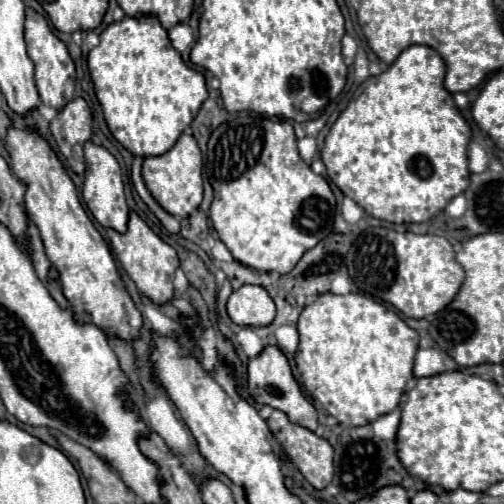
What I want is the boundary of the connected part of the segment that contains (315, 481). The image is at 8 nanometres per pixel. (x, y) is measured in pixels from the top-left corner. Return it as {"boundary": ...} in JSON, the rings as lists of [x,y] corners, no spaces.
{"boundary":[[[274,409],[272,415],[268,417],[268,427],[272,431],[272,435],[276,437],[276,441],[280,443],[280,447],[284,449],[284,453],[290,457],[290,461],[298,467],[298,471],[304,475],[304,479],[314,487],[314,489],[324,489],[330,481],[332,481],[332,445],[318,437],[316,433],[312,433],[310,429],[304,429],[300,425],[294,425],[288,421],[284,411]]]}

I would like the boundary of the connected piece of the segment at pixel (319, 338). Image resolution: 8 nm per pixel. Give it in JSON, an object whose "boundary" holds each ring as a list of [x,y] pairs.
{"boundary":[[[324,293],[300,313],[298,333],[300,347],[296,351],[296,367],[304,379],[304,387],[312,399],[322,403],[340,425],[368,425],[380,415],[386,415],[398,407],[406,391],[406,383],[412,379],[414,355],[418,351],[418,333],[410,329],[394,311],[364,295]]]}

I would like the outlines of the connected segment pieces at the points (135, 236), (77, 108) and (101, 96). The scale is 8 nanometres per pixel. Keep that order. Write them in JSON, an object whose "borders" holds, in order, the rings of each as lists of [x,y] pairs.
{"borders":[[[[130,211],[130,215],[128,215],[126,233],[108,229],[108,237],[110,237],[110,245],[112,245],[120,265],[124,267],[128,277],[136,283],[136,287],[154,303],[160,303],[160,305],[168,303],[170,297],[174,295],[172,281],[174,281],[174,271],[178,269],[178,255],[176,255],[174,247],[164,243],[134,211]]],[[[82,97],[68,101],[50,123],[52,135],[60,153],[68,159],[70,167],[80,175],[84,173],[84,143],[92,137],[92,115]]],[[[154,15],[124,17],[122,21],[108,25],[100,33],[100,45],[88,53],[88,71],[108,129],[132,155],[140,157],[166,153],[178,141],[182,131],[192,123],[202,103],[208,99],[204,75],[182,61],[180,53],[172,47],[166,29]]]]}

